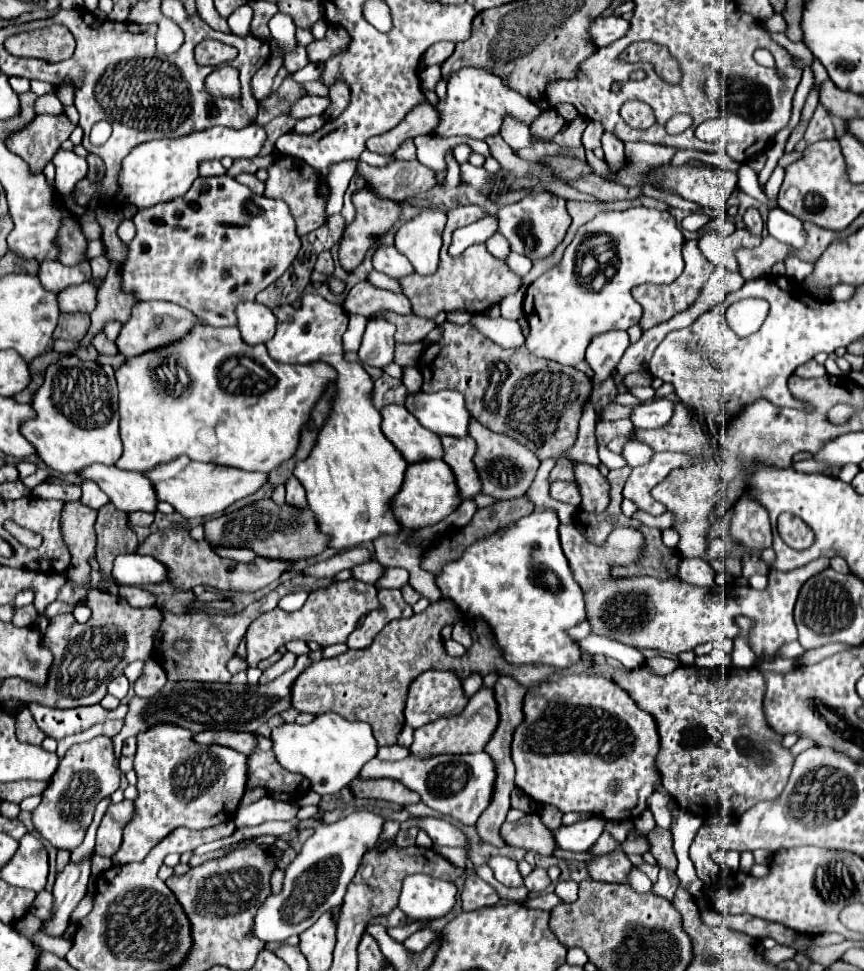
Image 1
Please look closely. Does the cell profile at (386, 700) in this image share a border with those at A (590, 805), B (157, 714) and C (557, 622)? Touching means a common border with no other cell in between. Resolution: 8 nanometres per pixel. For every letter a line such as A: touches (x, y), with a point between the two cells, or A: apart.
A: touches (539, 682)
B: touches (293, 682)
C: touches (503, 652)

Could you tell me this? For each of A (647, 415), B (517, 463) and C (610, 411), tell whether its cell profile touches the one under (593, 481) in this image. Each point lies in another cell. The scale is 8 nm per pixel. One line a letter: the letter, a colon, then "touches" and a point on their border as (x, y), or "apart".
A: apart
B: apart
C: apart

